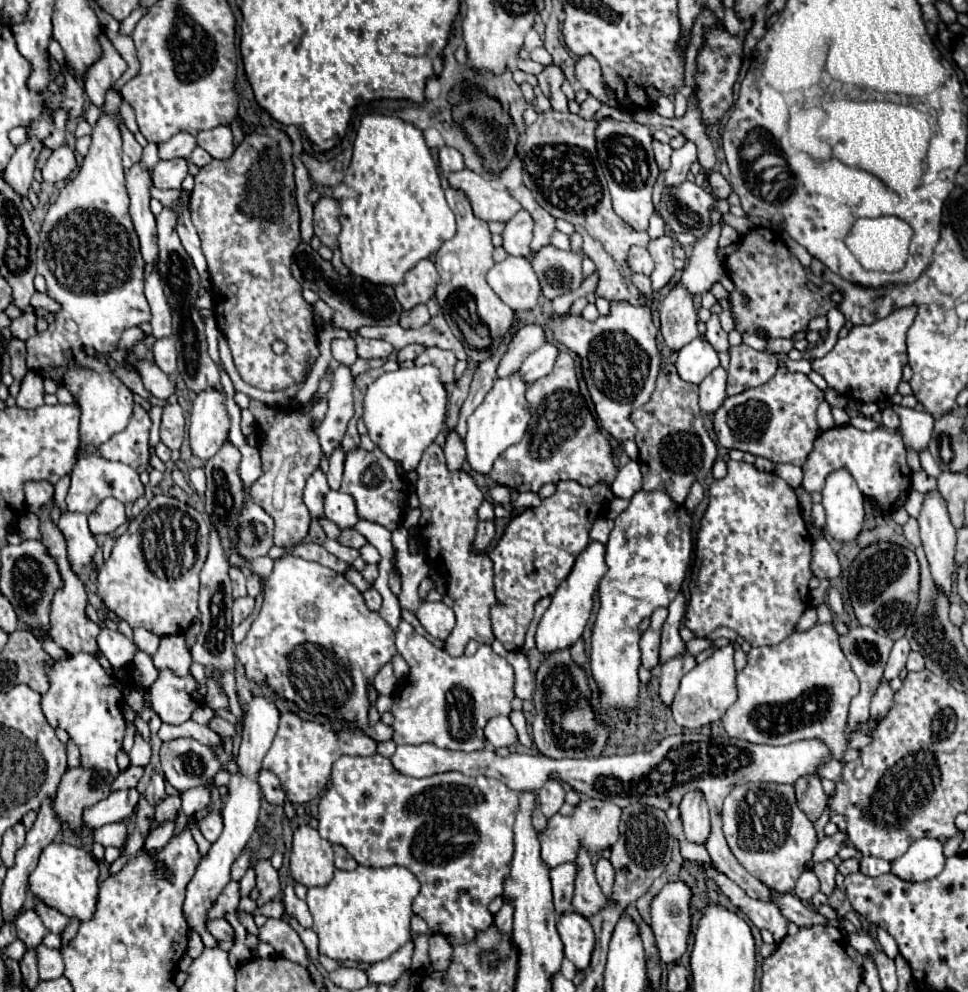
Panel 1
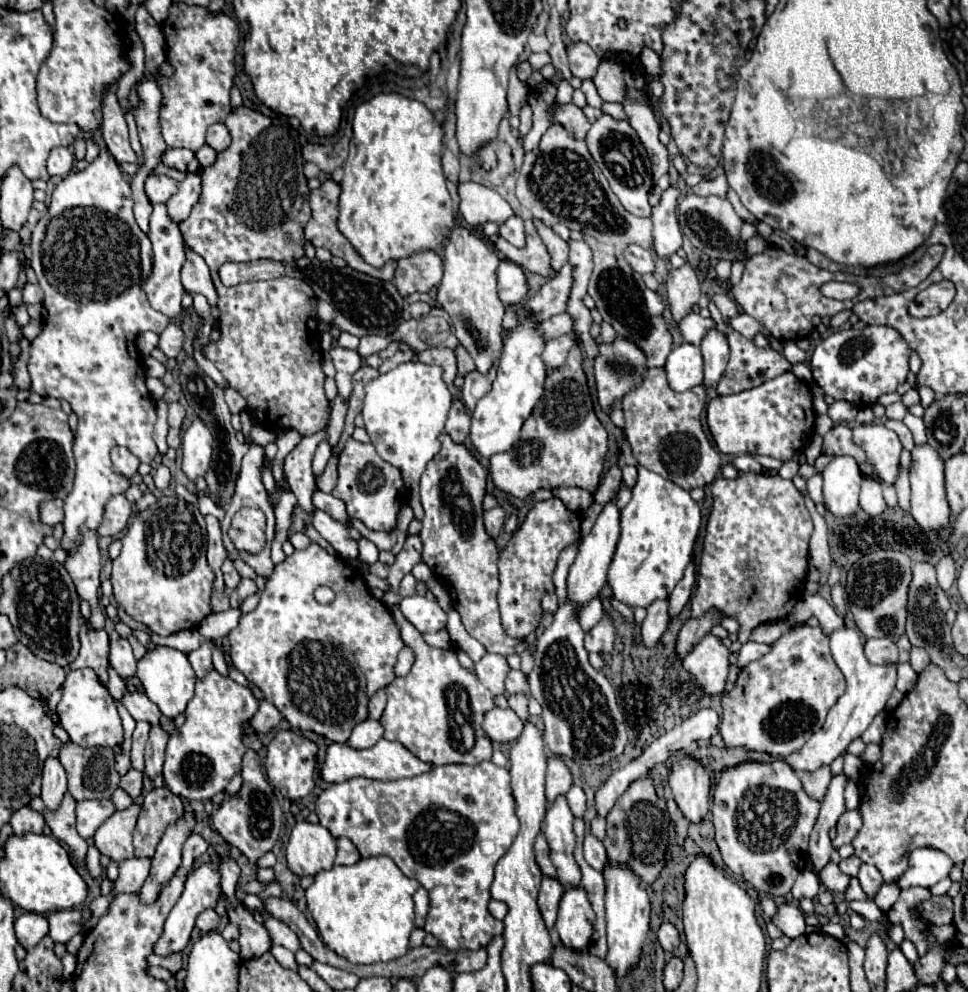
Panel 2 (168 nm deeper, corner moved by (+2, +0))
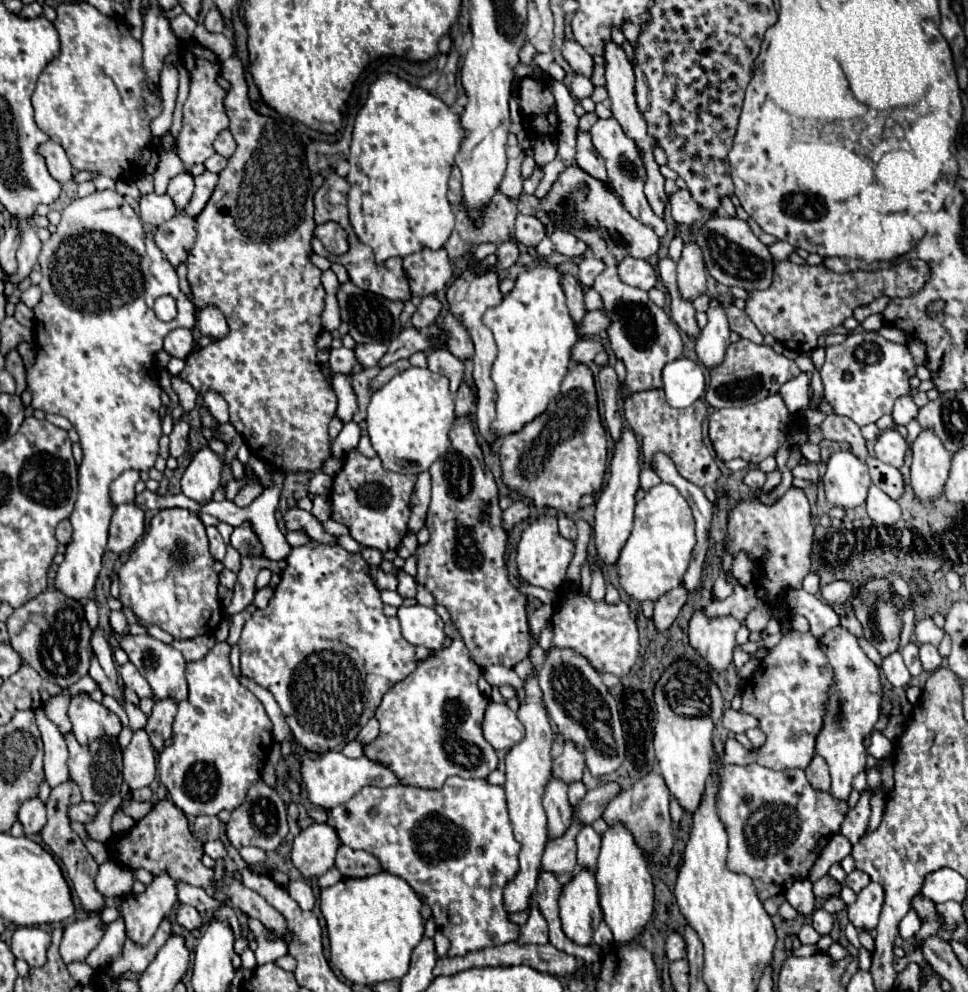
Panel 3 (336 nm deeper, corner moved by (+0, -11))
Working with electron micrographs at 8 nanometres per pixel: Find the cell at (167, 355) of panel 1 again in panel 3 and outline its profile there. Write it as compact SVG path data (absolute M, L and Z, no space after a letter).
M176 328L164 338L164 350L174 358L186 360L186 356L192 352L192 346L194 346L194 338L192 332L186 328Z

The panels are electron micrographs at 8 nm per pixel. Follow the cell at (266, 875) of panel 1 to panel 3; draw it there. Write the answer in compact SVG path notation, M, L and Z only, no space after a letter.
M258 780L250 786L246 800L232 812L228 824L226 824L226 836L230 844L240 850L244 846L256 846L264 852L272 852L280 846L280 842L288 834L288 824L286 824L286 806L278 792L264 784L264 780Z

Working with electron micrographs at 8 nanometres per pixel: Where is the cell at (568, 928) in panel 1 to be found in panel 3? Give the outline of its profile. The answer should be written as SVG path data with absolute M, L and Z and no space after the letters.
M582 870L568 884L564 884L560 896L562 930L572 942L580 946L588 946L592 942L594 908L600 908L594 872Z

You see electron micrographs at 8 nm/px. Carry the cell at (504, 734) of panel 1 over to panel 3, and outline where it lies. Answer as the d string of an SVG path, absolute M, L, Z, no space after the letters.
M496 702L488 704L482 730L484 730L484 738L496 750L510 750L524 736L524 728L516 712L512 712L506 704L496 704Z

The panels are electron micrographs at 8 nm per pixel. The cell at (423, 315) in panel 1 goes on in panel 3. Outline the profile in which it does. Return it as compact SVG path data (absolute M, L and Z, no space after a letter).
M434 296L422 298L418 310L416 310L414 316L412 316L412 326L414 326L416 330L428 328L430 324L436 322L436 318L438 318L438 314L440 314L440 308L442 308L442 304L440 304Z

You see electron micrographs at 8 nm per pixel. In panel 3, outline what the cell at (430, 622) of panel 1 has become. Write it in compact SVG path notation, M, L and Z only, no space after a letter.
M400 606L398 620L402 626L402 636L414 646L426 646L430 650L438 650L444 644L444 622L434 612L434 608L426 606Z

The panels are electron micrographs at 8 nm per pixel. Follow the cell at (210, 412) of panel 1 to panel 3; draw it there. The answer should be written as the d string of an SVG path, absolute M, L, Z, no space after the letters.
M208 446L200 448L190 460L180 480L182 492L196 502L212 500L214 490L220 486L220 470L222 470L222 464L218 456L214 456L214 452L210 452Z

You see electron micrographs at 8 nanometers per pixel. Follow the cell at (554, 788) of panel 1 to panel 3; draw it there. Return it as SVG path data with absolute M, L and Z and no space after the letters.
M566 742L564 744L564 752L554 760L554 766L552 766L552 776L566 782L566 784L572 784L572 782L580 782L582 780L582 772L584 772L584 756L576 750L574 744Z

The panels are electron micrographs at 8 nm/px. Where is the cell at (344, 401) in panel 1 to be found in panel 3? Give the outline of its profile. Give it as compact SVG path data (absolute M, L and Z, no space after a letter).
M344 346L338 350L332 350L328 364L330 364L332 372L336 372L336 374L350 374L350 370L356 364L356 352L350 348L344 348Z

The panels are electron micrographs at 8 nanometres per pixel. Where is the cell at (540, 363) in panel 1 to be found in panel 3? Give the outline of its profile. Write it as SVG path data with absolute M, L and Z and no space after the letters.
M580 338L580 340L572 346L572 350L570 350L570 358L572 358L574 362L590 364L598 352L602 352L602 344L600 344L598 340Z

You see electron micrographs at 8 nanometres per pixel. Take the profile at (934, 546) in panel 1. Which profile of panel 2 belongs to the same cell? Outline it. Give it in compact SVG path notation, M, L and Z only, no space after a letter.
M922 443L912 449L912 463L910 463L910 485L912 485L912 517L916 523L924 529L938 531L948 525L950 517L950 507L946 501L946 491L944 491L944 461L940 461L940 455L932 445Z

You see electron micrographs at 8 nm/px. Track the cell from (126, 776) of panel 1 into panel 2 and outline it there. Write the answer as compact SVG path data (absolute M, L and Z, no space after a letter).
M130 769L130 771L122 777L120 787L122 787L132 799L136 799L136 797L140 795L140 791L142 791L142 773L136 771L136 769Z

